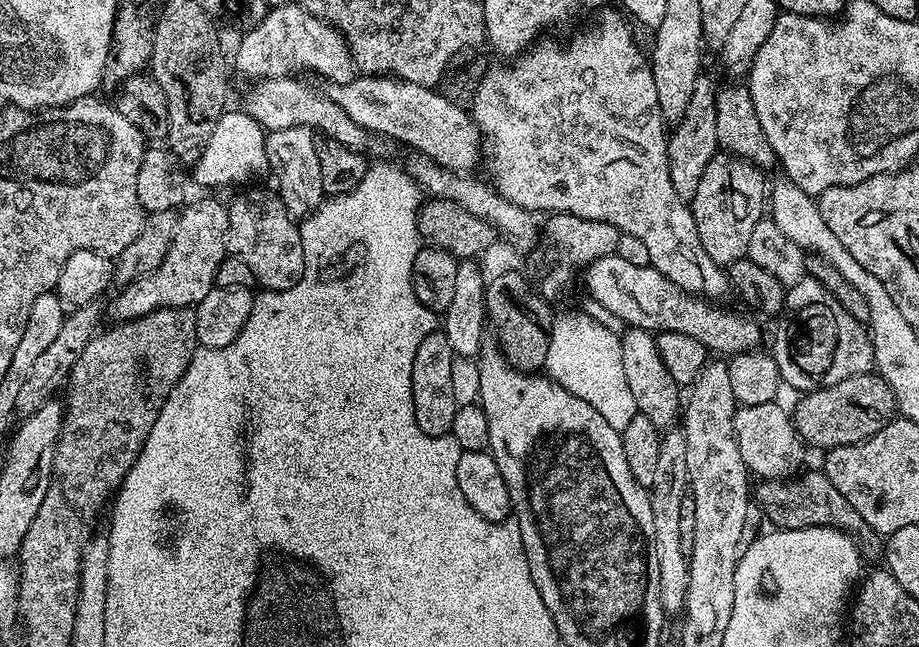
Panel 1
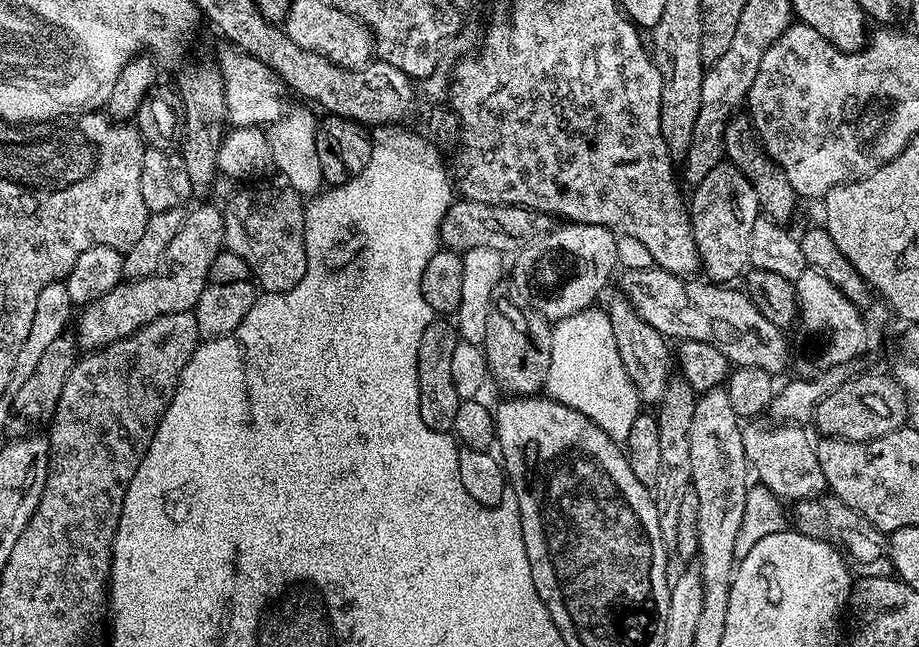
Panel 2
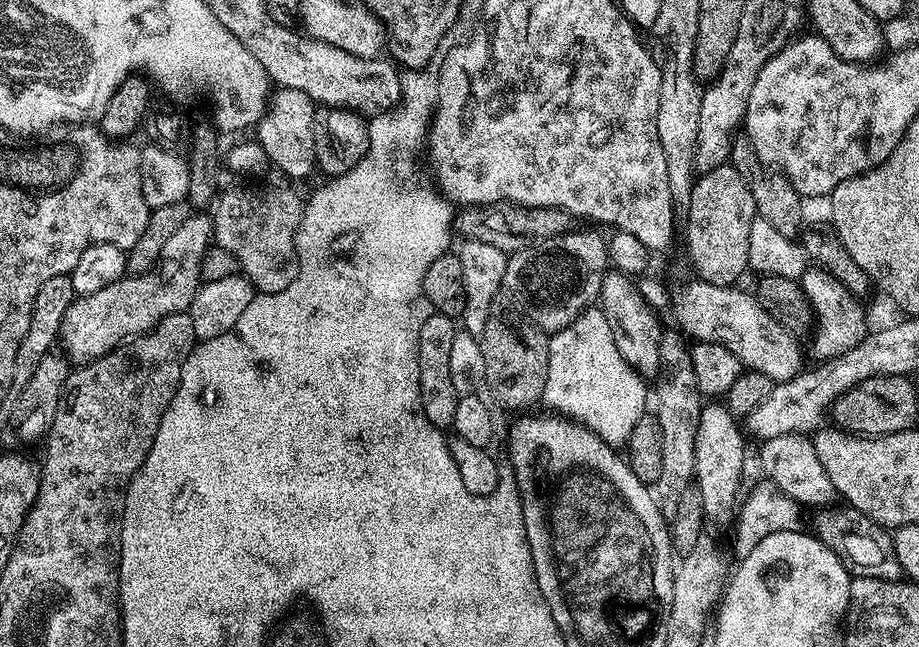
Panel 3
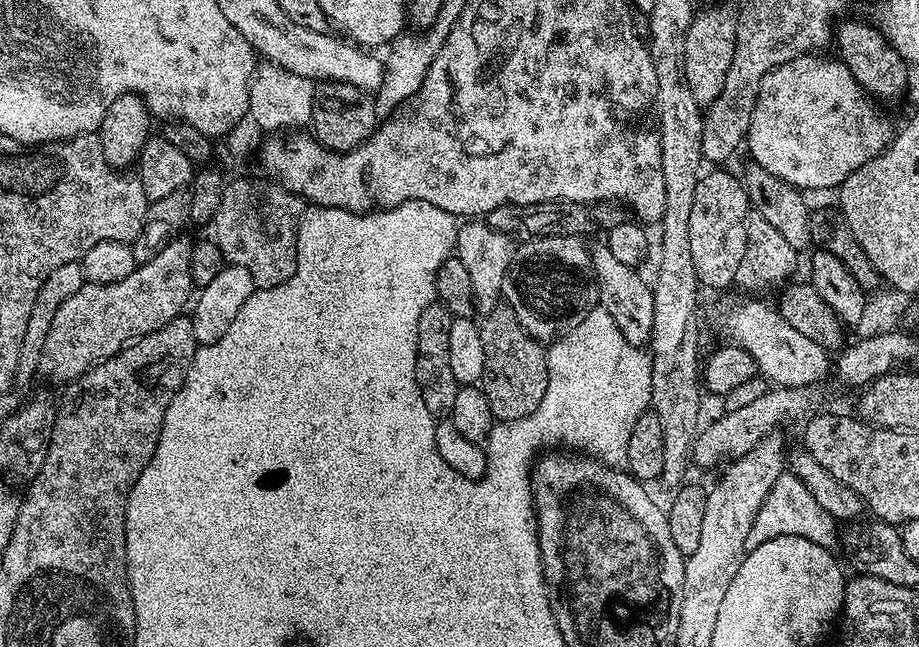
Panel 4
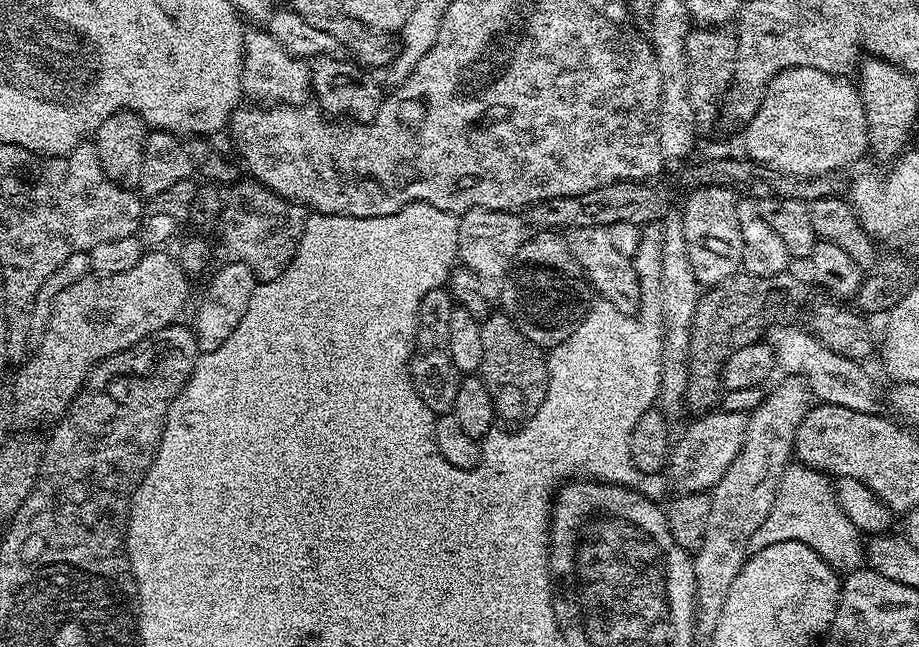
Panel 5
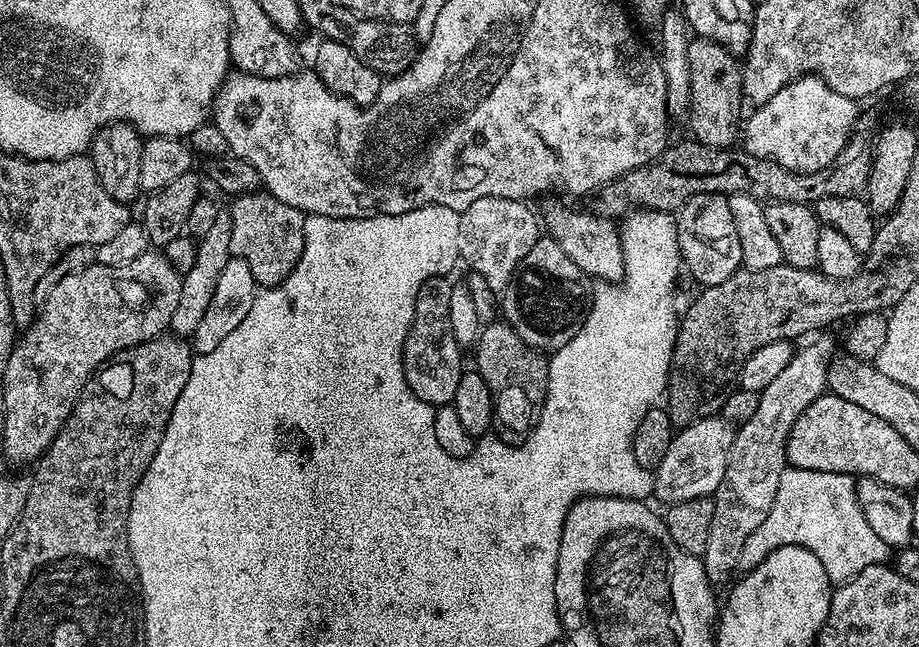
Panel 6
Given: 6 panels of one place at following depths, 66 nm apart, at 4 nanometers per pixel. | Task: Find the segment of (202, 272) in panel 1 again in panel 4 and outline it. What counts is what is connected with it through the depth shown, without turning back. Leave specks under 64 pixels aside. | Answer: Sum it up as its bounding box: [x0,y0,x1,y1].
[43,238,194,382]

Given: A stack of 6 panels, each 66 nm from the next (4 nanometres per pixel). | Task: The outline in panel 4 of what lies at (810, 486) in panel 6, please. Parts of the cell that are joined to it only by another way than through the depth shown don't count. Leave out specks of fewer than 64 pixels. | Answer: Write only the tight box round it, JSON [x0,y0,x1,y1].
[746,470,838,553]

